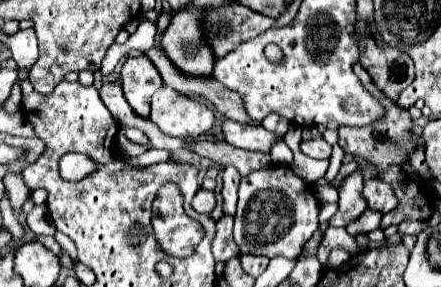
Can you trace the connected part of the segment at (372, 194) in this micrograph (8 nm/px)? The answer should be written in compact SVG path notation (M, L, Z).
M367 180L363 188L363 196L369 208L381 214L387 214L397 206L397 196L393 196L391 186L381 180Z

